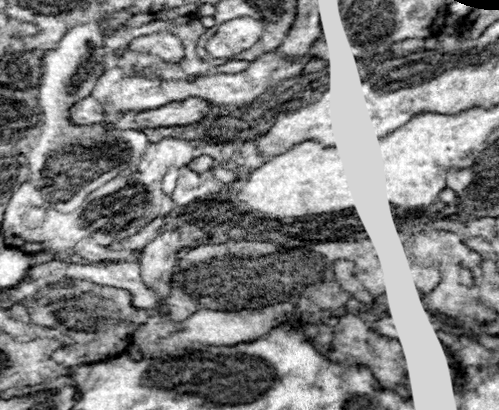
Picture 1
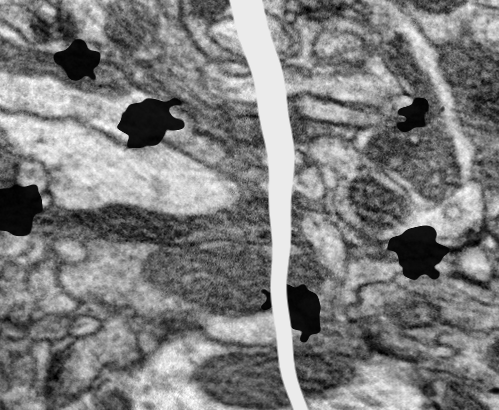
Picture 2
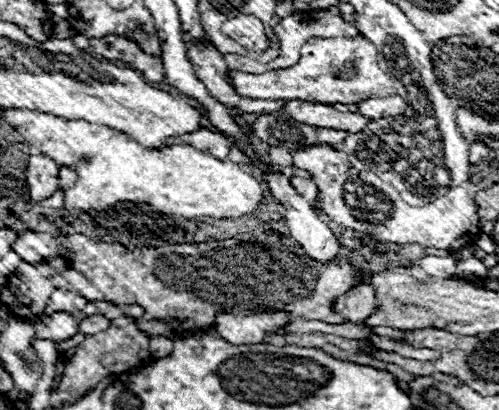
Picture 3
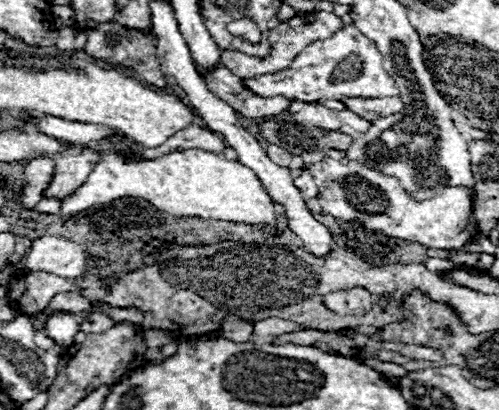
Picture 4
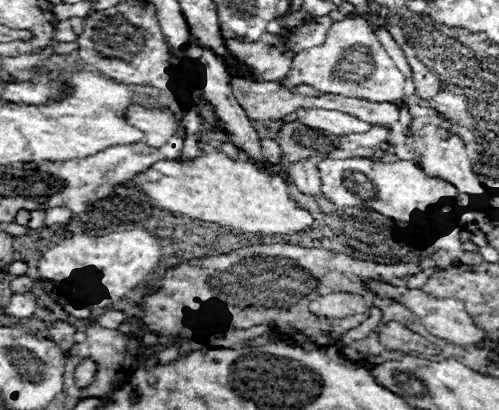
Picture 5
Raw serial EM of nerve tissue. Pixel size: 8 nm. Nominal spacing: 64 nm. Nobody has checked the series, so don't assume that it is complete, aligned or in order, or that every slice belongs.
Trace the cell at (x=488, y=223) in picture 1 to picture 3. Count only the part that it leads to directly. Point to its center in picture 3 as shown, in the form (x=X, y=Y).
(x=31, y=247)

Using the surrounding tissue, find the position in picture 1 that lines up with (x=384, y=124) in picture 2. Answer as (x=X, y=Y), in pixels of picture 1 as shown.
(x=116, y=127)

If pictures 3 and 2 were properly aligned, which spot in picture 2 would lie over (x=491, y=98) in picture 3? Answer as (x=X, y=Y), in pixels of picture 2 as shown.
(x=497, y=97)

